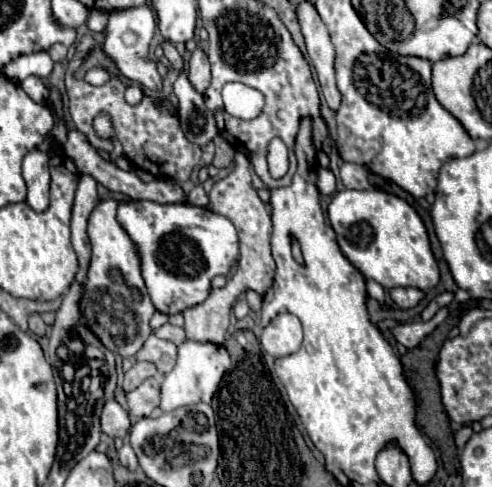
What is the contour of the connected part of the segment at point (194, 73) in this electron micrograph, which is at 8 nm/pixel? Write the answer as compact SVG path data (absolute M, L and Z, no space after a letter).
M197 45L197 49L191 55L191 63L189 63L189 73L187 73L191 85L195 87L197 93L205 93L205 89L211 83L211 71L209 71L209 61L207 55L203 53L203 49Z

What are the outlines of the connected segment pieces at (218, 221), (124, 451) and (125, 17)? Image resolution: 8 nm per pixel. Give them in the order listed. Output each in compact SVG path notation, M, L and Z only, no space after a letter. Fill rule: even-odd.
M125 201L119 203L117 219L137 245L141 255L141 273L155 309L167 315L183 313L185 309L205 301L211 291L211 279L215 275L229 275L239 257L239 239L233 223L207 207L197 207L191 203L161 205L155 201Z
M125 443L125 445L119 449L119 461L121 461L125 467L129 467L131 471L135 471L135 469L139 467L137 457L135 457L135 451L133 451L133 447L131 447L129 443Z
M133 7L129 11L113 11L109 15L109 23L105 27L105 41L101 45L103 53L117 65L119 73L135 83L141 83L143 87L157 91L161 89L161 77L157 71L155 61L149 59L149 43L155 33L155 17L151 9L145 7Z

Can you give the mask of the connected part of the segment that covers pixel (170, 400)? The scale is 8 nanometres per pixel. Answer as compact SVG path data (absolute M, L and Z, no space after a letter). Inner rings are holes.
M187 339L183 345L179 345L179 357L175 367L163 375L161 383L161 409L163 411L173 411L183 405L193 405L199 401L211 403L225 371L231 365L231 357L223 345L215 343L199 343Z

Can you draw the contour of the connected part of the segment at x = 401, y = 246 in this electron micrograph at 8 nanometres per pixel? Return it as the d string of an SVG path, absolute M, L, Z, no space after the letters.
M377 189L341 191L329 203L327 215L343 255L365 279L375 279L385 289L417 287L421 291L439 283L439 265L433 257L426 227L407 201Z

